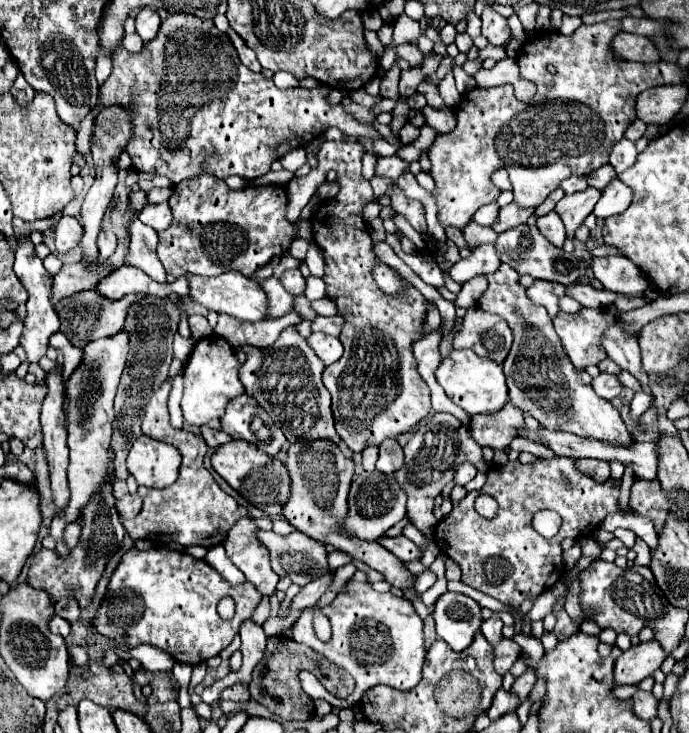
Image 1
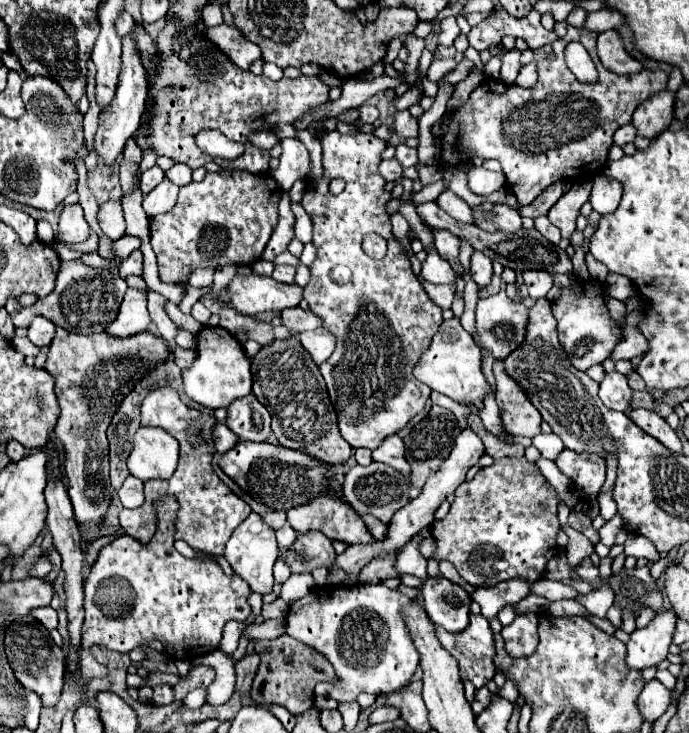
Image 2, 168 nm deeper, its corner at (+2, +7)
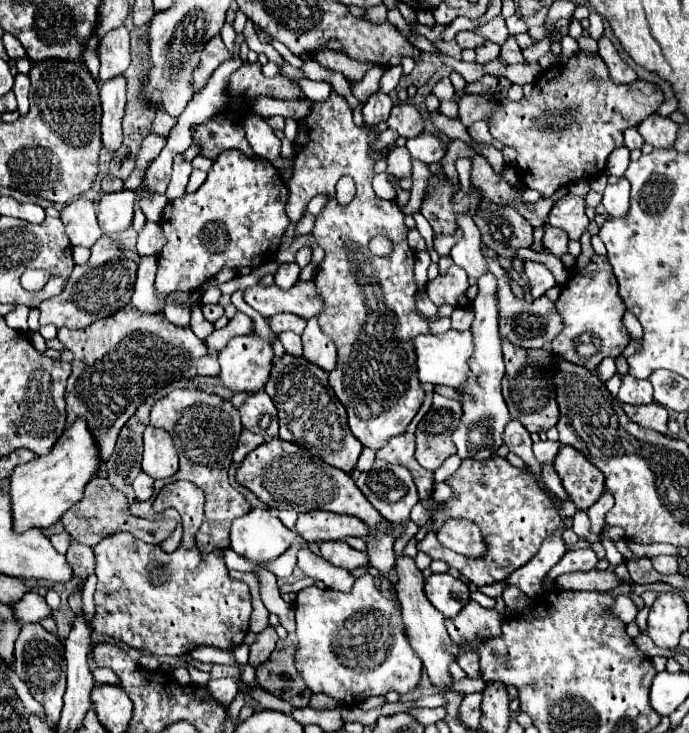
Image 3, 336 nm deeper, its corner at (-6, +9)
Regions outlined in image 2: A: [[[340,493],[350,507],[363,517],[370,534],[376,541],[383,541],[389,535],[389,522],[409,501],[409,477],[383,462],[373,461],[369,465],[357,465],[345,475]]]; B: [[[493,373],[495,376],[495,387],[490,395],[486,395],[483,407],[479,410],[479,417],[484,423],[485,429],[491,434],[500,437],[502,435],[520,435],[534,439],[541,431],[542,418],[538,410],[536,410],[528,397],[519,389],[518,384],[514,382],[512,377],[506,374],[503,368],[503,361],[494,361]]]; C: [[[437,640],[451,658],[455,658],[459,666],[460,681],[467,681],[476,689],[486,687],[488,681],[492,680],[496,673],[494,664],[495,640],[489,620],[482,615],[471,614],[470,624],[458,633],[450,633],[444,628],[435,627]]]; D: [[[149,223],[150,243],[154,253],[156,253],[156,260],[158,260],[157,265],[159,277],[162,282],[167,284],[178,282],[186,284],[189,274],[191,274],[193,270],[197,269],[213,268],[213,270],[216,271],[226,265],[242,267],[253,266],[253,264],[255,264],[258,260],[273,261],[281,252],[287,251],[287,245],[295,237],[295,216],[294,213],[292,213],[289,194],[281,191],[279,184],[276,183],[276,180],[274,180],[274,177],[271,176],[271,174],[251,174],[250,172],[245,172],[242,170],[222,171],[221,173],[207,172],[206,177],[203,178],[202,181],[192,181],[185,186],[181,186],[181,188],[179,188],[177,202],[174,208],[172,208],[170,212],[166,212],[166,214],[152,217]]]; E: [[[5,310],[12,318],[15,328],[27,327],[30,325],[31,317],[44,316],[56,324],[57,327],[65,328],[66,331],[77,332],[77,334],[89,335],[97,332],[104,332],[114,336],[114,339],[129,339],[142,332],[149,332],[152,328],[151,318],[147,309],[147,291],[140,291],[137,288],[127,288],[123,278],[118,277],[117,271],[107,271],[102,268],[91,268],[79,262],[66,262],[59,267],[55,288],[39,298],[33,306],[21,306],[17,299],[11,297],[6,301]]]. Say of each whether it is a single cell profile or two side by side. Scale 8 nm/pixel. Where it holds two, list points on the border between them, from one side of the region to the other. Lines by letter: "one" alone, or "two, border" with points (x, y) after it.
A: two, border (363, 517), (366, 514), (371, 514), (380, 522), (388, 524)
B: two, border (494, 390), (494, 401), (499, 409), (500, 426), (505, 434)
C: one
D: two, border (282, 192), (278, 202), (277, 222), (261, 254), (261, 259)
E: two, border (127, 288), (115, 318), (105, 327), (104, 331)

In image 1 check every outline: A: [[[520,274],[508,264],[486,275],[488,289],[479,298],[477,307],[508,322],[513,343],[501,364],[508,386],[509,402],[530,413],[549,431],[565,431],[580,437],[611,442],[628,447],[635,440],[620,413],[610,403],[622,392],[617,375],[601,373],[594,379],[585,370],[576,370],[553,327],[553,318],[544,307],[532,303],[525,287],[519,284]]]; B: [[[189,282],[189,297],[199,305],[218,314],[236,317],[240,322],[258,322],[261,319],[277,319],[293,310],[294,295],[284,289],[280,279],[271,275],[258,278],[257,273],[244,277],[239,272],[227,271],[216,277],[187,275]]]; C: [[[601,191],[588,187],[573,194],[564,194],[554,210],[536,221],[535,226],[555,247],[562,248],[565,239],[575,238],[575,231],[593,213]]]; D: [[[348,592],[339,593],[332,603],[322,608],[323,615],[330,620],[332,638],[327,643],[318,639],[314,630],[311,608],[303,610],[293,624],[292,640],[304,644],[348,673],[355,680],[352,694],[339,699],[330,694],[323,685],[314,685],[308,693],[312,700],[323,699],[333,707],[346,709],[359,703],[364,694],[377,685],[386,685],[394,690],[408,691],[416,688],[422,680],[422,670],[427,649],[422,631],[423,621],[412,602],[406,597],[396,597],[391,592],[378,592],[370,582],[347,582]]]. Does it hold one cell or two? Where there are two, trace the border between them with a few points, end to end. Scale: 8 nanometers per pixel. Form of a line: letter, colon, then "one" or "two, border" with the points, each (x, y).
A: two, border (593, 379), (593, 390), (602, 398), (609, 400)
B: two, border (248, 278), (253, 279), (266, 294), (266, 317)
C: two, border (552, 210), (559, 217), (566, 238)
D: one

